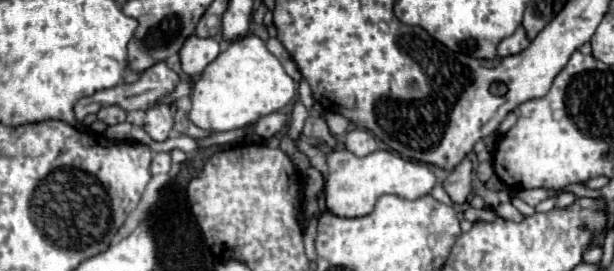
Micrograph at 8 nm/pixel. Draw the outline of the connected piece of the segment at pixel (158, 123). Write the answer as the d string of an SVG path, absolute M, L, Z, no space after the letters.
M156 104L152 108L146 110L146 118L144 118L144 130L150 134L152 140L156 142L164 142L170 134L170 130L174 128L174 116L170 106L166 104Z

